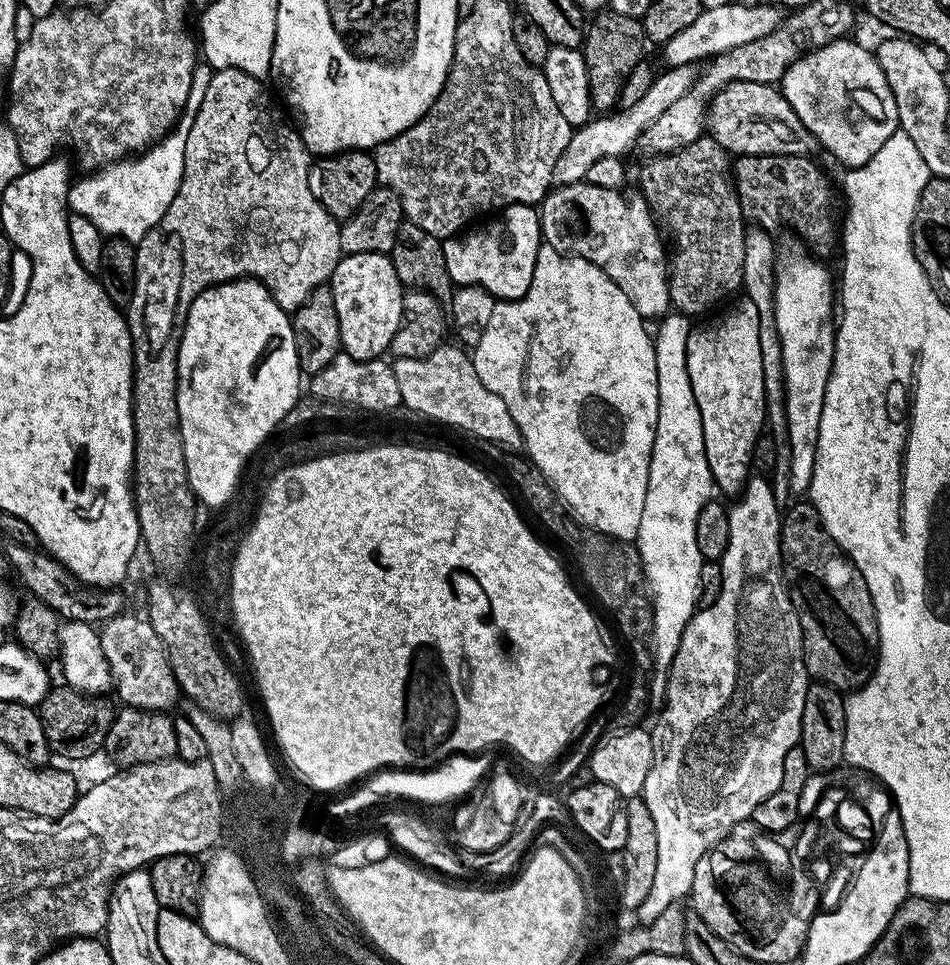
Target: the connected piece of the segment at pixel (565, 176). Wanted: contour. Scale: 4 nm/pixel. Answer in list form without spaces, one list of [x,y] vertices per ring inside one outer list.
[[[683,64],[677,68],[665,67],[663,71],[661,76],[657,75],[653,79],[650,90],[646,90],[644,97],[638,101],[638,106],[630,106],[626,110],[618,110],[613,114],[597,115],[573,131],[570,142],[566,142],[566,150],[562,150],[558,162],[554,162],[553,185],[581,183],[587,177],[590,166],[598,162],[598,158],[627,157],[627,152],[636,148],[636,140],[646,130],[646,126],[650,126],[650,122],[654,122],[658,114],[674,106],[674,102],[678,102],[678,98],[682,98],[682,94],[690,90],[690,86],[696,81],[698,75],[695,64]]]

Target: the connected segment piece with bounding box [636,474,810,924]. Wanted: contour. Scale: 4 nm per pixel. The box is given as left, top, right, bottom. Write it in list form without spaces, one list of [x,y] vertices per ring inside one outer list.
[[[760,474],[749,475],[747,484],[739,493],[736,505],[728,508],[730,518],[730,542],[726,546],[726,554],[718,561],[722,570],[722,590],[712,604],[701,607],[692,616],[692,621],[682,634],[682,642],[678,646],[676,656],[672,659],[672,671],[668,678],[668,694],[659,709],[660,717],[656,725],[651,725],[654,758],[650,766],[650,774],[646,774],[646,786],[642,799],[654,814],[654,828],[658,830],[658,861],[654,873],[653,885],[642,906],[636,909],[637,921],[649,924],[668,908],[679,903],[691,893],[694,870],[703,856],[708,855],[713,848],[721,843],[720,839],[731,830],[735,824],[747,821],[753,810],[761,804],[774,790],[778,790],[778,782],[782,782],[782,762],[790,749],[797,747],[800,742],[800,723],[802,722],[802,706],[806,702],[806,690],[810,683],[808,667],[804,664],[804,639],[798,622],[798,614],[792,605],[792,595],[788,593],[788,585],[784,583],[784,566],[780,563],[780,522],[782,519],[781,505],[774,498],[771,483]]]

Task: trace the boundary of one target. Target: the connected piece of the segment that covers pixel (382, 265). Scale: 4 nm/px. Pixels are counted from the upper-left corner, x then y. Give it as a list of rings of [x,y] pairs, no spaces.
[[[382,252],[341,255],[338,266],[332,271],[330,287],[334,294],[334,310],[338,310],[341,349],[359,360],[374,360],[383,357],[391,349],[392,339],[400,325],[402,298],[406,291],[394,270],[391,255]]]

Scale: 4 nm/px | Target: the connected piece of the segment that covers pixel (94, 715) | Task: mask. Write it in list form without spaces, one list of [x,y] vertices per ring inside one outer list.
[[[71,686],[49,687],[46,698],[38,706],[40,721],[46,730],[48,747],[53,753],[68,760],[84,760],[104,748],[108,731],[112,725],[113,709],[108,709],[104,698],[79,692]]]

